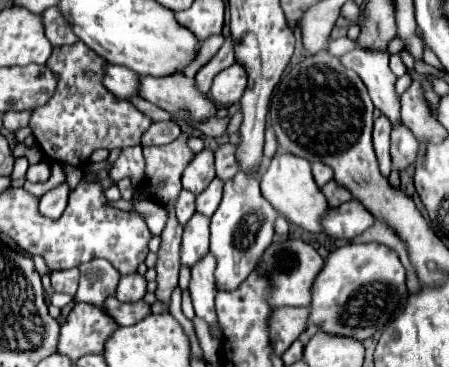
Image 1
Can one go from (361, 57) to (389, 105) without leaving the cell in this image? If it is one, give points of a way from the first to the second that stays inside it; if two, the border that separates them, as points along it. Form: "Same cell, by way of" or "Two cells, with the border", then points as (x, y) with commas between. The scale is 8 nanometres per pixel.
Same cell, by way of (381, 78)

